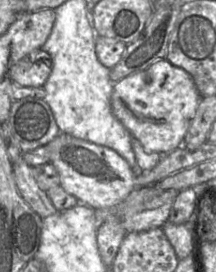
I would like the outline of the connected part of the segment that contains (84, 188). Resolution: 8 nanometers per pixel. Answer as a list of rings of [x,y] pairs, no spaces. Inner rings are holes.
[[[60,133],[46,144],[50,162],[58,172],[60,186],[92,209],[106,209],[124,201],[136,188],[137,173],[113,149]]]

